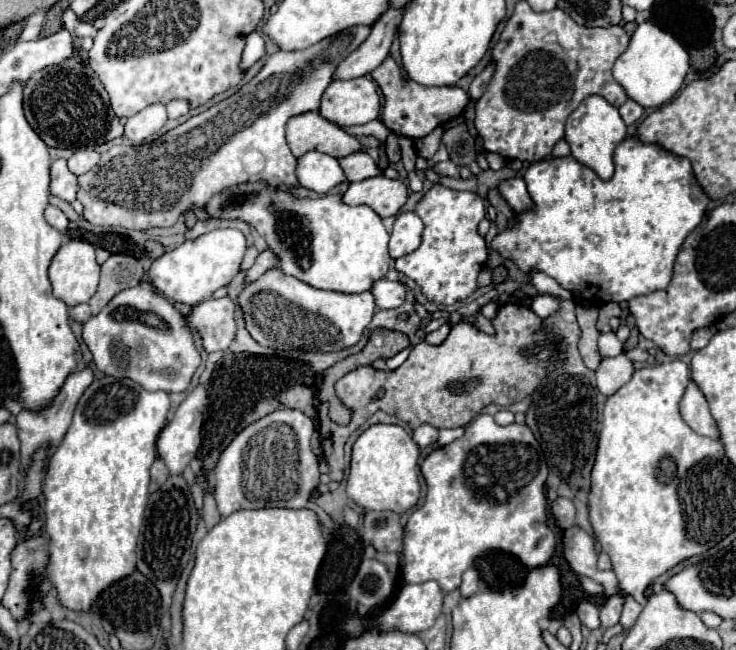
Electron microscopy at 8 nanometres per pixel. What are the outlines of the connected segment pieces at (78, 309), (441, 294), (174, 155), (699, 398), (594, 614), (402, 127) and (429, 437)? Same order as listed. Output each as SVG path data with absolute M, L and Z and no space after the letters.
M113 254L107 258L107 262L101 264L101 280L97 292L91 296L89 302L83 302L79 306L69 308L69 318L83 324L91 316L99 314L103 306L121 290L131 288L141 282L143 266L137 258L125 256L125 254Z
M435 184L415 206L415 214L423 220L425 230L423 230L423 242L421 246L413 252L407 254L403 258L395 260L395 270L403 272L405 276L413 278L421 292L425 294L425 298L433 304L457 304L461 300L465 300L467 296L471 296L477 288L477 274L483 268L485 260L488 257L488 244L485 244L485 238L479 236L477 232L477 224L485 218L485 204L481 200L481 196L477 196L475 192L457 192L457 190L449 190L443 184Z
M353 26L351 30L343 30L335 36L329 36L305 50L297 52L275 52L267 58L257 76L241 86L227 100L211 106L209 110L189 118L177 128L169 130L161 138L147 142L143 146L113 146L103 152L99 164L89 172L81 174L77 184L77 200L83 204L83 216L87 222L95 226L123 226L131 230L149 230L155 226L173 226L177 218L183 216L191 206L203 208L203 204L213 196L223 192L223 188L265 180L269 186L277 188L281 184L295 186L295 156L291 154L285 140L285 124L291 116L311 112L319 108L321 94L331 84L331 76L339 62L347 58L363 40L367 40L371 26Z
M691 382L683 394L681 416L697 434L719 440L719 428L709 412L709 406L707 406L703 392L697 388L695 382Z
M581 602L577 606L577 614L579 614L579 620L589 628L589 630L595 630L599 628L599 610L595 608L595 604L591 602Z
M387 56L383 60L383 64L373 70L373 80L381 86L381 92L385 96L381 122L397 136L423 138L429 132L433 132L439 124L449 122L455 116L459 116L469 102L467 92L463 92L459 86L427 88L427 86L421 86L409 78L403 78L401 66L391 56Z
M423 424L423 426L419 426L419 428L413 430L413 440L415 440L415 444L419 448L427 448L427 446L431 446L431 444L437 442L437 434L439 434L437 428L433 428L429 424Z

